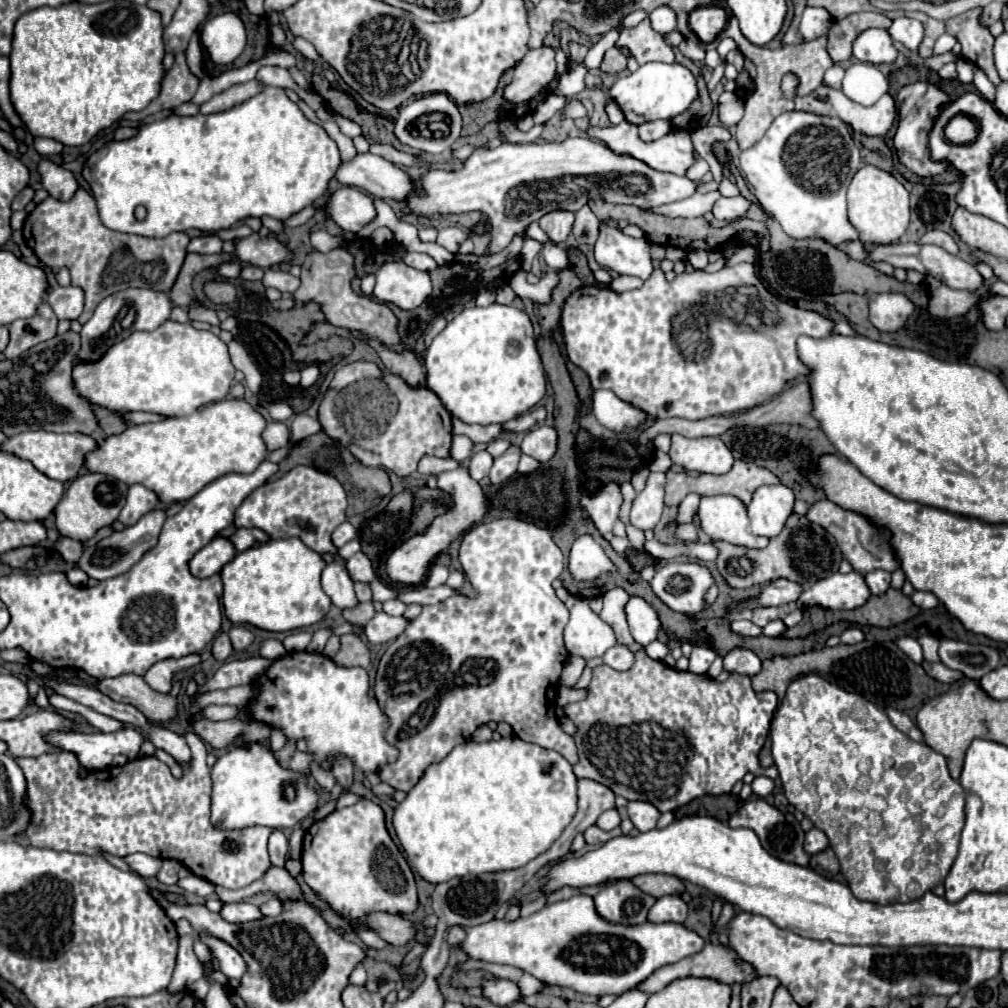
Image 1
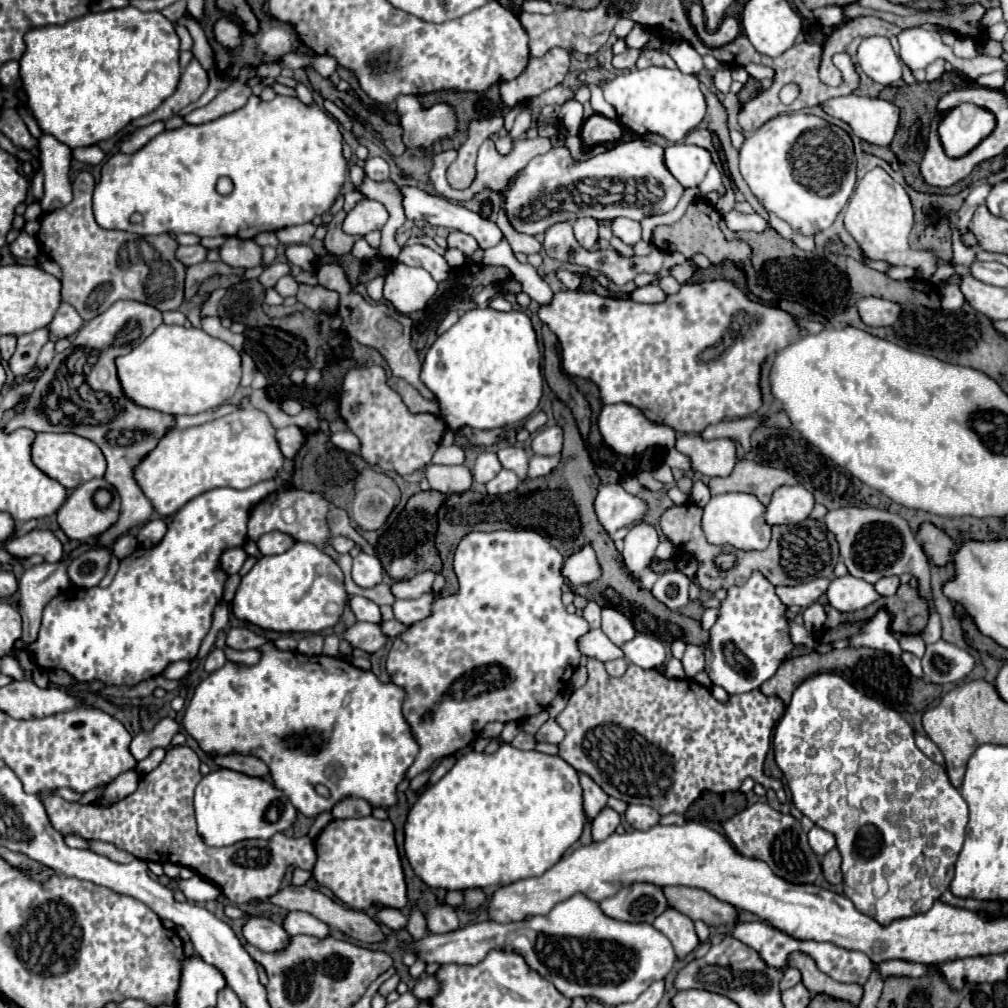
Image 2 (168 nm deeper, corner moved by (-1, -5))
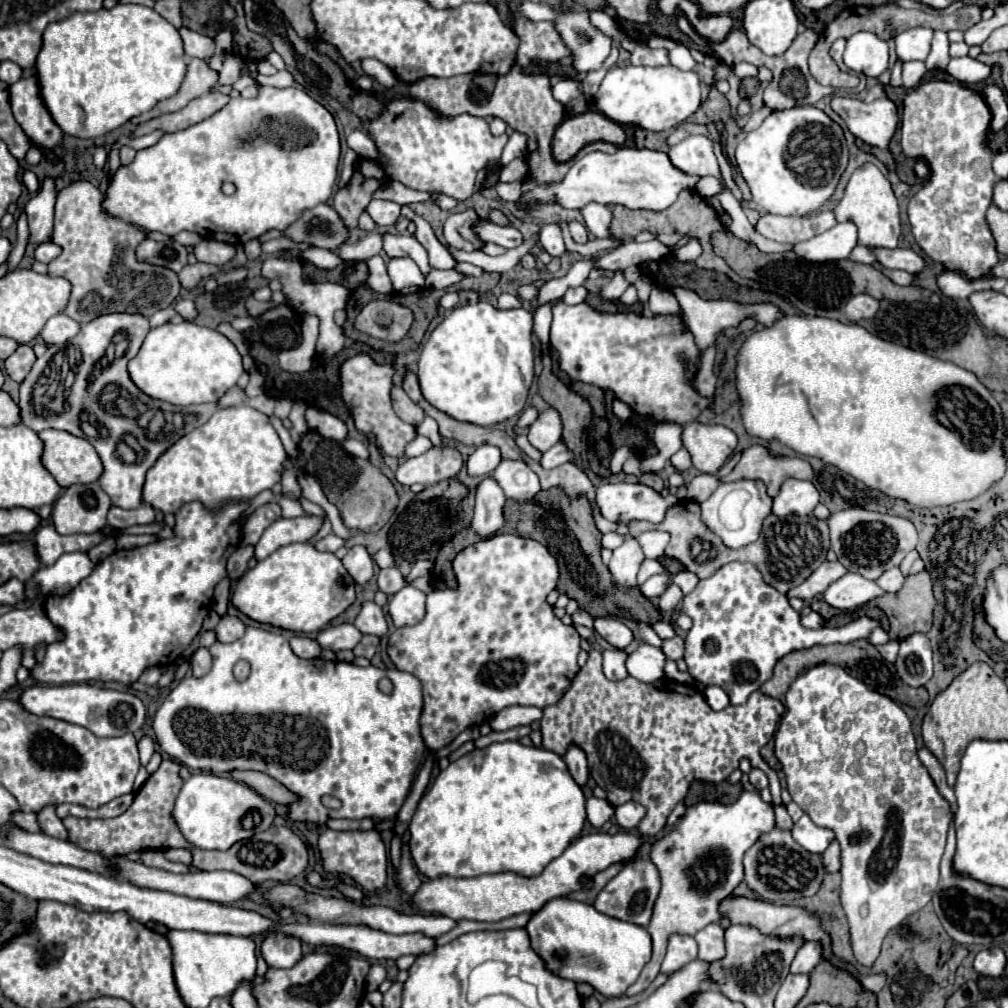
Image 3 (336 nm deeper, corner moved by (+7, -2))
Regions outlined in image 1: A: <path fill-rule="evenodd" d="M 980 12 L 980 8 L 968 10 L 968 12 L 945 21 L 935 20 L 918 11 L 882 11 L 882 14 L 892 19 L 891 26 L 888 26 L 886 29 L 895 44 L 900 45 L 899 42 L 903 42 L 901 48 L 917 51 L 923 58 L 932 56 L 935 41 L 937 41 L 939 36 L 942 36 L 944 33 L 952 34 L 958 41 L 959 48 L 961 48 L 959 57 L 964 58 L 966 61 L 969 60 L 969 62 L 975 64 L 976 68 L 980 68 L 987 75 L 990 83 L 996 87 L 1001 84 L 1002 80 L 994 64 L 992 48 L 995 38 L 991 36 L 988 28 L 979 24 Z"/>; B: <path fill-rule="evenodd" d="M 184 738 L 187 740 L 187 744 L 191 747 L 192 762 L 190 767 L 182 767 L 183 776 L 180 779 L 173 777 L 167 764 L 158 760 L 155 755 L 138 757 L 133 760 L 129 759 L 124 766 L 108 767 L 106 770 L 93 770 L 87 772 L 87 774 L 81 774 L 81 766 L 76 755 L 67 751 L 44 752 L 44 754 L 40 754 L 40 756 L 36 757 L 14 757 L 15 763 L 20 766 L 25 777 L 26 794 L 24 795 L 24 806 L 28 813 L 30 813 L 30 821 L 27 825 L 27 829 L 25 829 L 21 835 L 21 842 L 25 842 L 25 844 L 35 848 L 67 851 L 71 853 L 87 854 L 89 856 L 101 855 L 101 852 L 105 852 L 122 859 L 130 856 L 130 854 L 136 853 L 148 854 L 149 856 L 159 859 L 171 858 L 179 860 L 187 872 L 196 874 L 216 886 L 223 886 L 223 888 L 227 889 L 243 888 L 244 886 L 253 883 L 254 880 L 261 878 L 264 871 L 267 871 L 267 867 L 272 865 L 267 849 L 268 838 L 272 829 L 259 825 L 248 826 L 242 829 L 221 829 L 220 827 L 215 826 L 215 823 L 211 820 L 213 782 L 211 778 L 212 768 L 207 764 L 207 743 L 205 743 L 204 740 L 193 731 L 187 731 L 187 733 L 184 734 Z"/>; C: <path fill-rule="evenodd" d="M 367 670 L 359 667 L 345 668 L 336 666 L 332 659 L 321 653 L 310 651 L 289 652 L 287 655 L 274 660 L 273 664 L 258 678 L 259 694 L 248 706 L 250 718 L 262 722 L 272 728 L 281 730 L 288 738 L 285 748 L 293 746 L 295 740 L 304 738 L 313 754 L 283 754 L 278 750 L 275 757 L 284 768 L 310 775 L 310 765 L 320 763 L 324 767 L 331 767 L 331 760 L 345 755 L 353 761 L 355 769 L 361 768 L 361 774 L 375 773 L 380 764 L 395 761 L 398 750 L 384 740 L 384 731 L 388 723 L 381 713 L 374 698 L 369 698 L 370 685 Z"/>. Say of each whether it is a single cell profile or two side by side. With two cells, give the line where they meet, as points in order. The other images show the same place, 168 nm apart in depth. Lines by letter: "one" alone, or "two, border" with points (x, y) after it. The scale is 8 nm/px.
A: two, border (892, 19), (896, 15), (904, 14), (915, 18), (922, 25), (923, 36), (917, 51)
B: one
C: one

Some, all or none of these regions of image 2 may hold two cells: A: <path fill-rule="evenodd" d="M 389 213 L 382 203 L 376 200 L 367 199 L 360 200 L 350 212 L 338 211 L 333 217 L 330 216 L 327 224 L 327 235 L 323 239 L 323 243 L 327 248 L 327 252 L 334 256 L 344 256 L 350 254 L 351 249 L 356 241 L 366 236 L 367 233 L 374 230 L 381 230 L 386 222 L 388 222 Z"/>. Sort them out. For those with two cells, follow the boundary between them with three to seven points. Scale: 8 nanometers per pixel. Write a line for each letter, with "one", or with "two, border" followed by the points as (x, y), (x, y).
A: two, border (347, 213), (343, 220), (342, 228), (347, 233), (360, 234), (362, 236)

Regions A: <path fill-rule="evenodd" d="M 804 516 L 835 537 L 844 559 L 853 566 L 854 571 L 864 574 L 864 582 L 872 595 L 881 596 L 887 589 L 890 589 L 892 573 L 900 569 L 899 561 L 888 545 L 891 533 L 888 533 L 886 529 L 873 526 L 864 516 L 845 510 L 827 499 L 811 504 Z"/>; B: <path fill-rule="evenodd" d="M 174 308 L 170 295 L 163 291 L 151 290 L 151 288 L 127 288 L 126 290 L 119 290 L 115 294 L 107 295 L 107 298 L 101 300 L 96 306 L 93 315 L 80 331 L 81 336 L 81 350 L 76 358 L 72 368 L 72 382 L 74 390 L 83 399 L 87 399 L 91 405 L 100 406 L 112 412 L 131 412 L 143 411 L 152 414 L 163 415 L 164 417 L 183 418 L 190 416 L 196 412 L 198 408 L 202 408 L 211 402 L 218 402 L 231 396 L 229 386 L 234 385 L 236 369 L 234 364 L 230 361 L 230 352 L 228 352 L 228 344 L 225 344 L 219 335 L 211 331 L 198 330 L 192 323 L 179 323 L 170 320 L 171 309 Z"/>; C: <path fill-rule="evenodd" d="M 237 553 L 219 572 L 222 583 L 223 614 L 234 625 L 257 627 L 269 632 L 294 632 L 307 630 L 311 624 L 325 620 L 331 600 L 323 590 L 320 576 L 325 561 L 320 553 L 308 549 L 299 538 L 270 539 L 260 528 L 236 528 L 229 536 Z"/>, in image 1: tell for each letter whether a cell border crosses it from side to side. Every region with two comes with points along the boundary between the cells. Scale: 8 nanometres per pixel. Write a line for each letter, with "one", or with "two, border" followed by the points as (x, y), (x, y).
A: two, border (891, 573), (878, 568), (868, 571), (864, 575)
B: two, border (169, 319), (165, 319), (152, 330), (133, 331), (93, 360), (76, 361)
C: two, border (270, 539), (253, 544), (237, 553)

